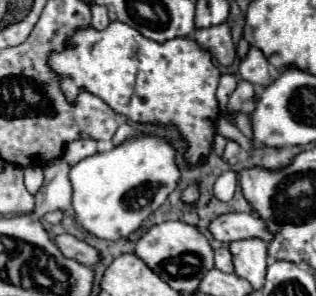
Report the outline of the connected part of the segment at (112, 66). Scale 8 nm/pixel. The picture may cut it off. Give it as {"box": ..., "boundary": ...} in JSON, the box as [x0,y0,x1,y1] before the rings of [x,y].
{"box":[48,21,220,165],"boundary":[[[112,21],[106,29],[76,29],[62,51],[48,55],[48,67],[58,75],[60,91],[68,103],[76,103],[78,93],[86,91],[100,97],[116,113],[140,123],[176,125],[188,141],[186,159],[198,165],[212,149],[214,121],[218,119],[216,87],[220,71],[212,55],[198,47],[190,37],[156,43],[122,21]]]}

